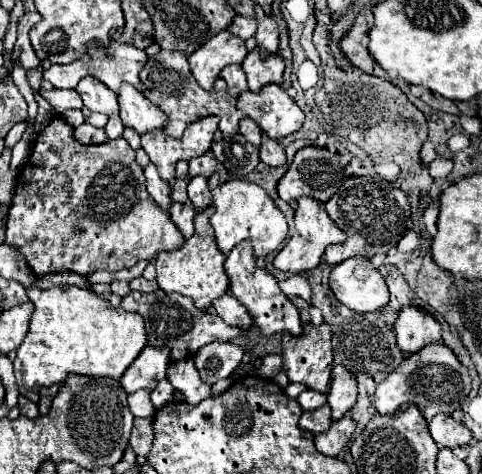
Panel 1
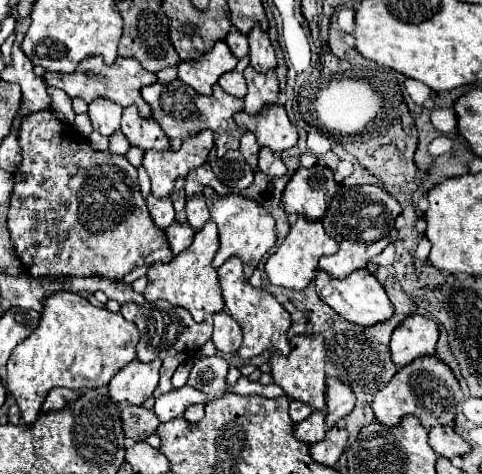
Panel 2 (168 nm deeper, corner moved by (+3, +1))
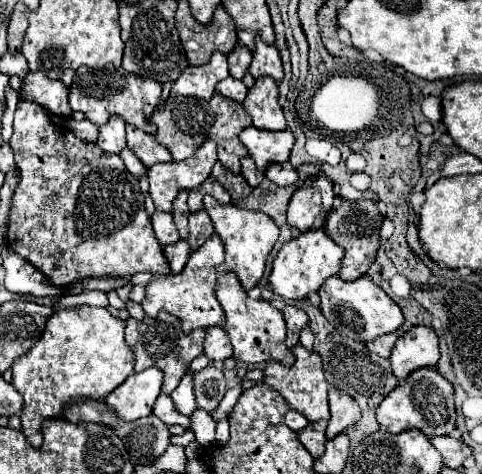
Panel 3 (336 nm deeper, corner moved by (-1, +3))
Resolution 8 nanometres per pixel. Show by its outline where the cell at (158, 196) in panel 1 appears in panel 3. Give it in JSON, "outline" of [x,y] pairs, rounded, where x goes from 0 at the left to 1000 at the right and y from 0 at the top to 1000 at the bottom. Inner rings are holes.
{"outline":[[[322,445],[317,454],[317,487],[322,487],[322,500],[330,508],[330,517],[359,517],[371,508],[371,492],[359,475],[359,454],[355,449],[334,449],[334,445]]]}

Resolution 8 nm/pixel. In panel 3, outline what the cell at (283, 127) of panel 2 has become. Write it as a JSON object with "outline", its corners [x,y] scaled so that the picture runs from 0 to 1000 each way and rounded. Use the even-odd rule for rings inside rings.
{"outline":[[[512,268],[496,285],[496,293],[512,310],[525,340],[533,344],[533,357],[546,365],[562,344],[600,340],[604,310],[612,302],[612,289],[604,276],[546,276],[525,268]]]}

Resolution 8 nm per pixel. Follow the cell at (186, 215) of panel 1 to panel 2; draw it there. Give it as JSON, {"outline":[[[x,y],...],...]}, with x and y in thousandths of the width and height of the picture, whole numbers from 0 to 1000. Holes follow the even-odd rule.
{"outline":[[[359,466],[346,483],[342,483],[342,496],[346,496],[346,508],[355,517],[355,530],[359,538],[376,534],[380,525],[388,525],[400,508],[400,483],[392,479],[392,470],[367,470]]]}

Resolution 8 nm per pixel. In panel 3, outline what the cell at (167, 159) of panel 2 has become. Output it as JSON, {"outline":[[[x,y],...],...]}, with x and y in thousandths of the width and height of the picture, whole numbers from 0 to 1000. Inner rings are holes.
{"outline":[[[425,297],[409,323],[376,344],[326,344],[309,357],[309,407],[326,445],[355,445],[355,428],[376,399],[413,395],[442,357],[450,319],[442,297]]]}

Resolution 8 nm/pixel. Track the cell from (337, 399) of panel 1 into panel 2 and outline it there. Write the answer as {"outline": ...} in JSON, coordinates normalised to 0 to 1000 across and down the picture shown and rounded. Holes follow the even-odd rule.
{"outline":[[[683,795],[674,838],[678,838],[674,905],[687,905],[703,884],[712,884],[716,876],[724,876],[732,867],[737,833],[732,833],[732,825],[724,825],[724,816],[716,816],[716,808]]]}

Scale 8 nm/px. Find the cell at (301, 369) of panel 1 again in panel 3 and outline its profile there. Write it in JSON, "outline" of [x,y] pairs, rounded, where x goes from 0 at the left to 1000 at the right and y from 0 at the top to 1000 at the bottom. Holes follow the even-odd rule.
{"outline":[[[616,728],[608,736],[608,749],[612,749],[612,770],[608,774],[587,774],[583,766],[575,762],[558,762],[554,774],[546,778],[546,804],[571,821],[575,829],[583,829],[583,838],[591,838],[600,863],[633,876],[645,892],[649,888],[662,888],[662,884],[683,884],[683,854],[678,854],[678,821],[683,821],[683,808],[670,791],[670,778],[666,778],[666,753],[649,741],[637,741],[629,736],[624,728]]]}

